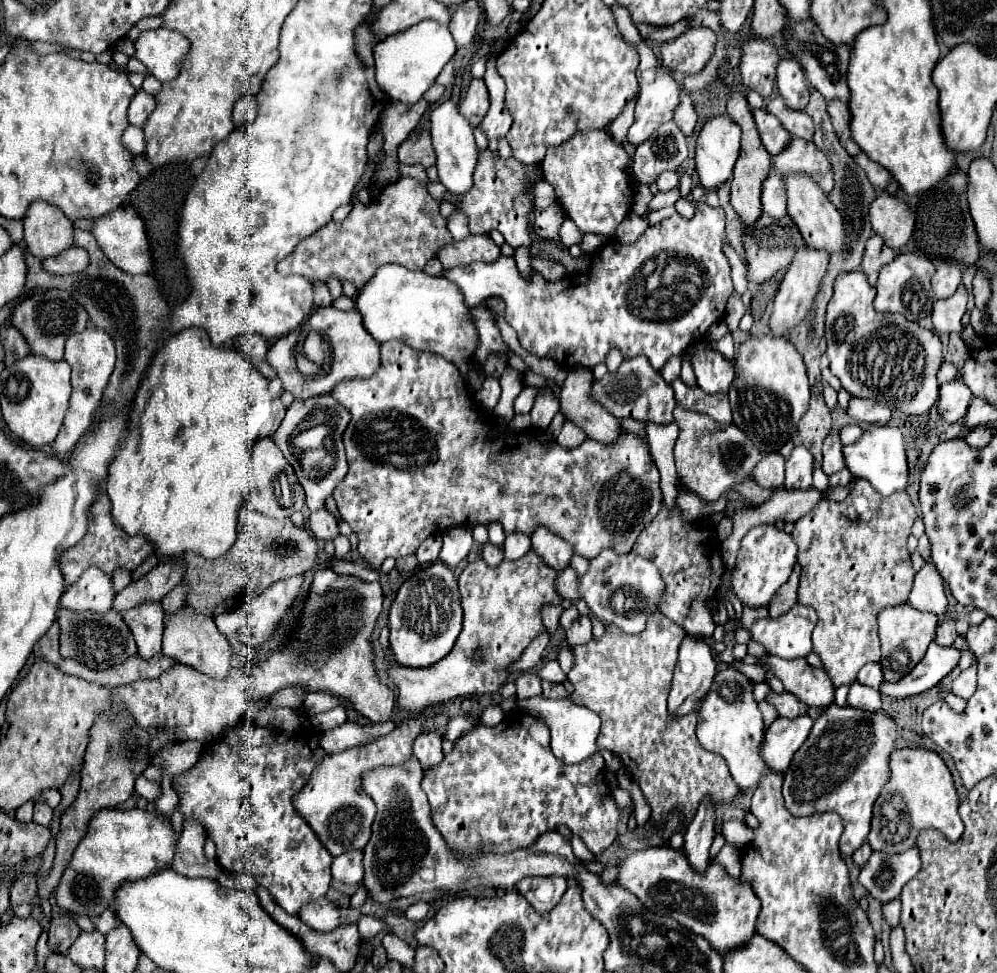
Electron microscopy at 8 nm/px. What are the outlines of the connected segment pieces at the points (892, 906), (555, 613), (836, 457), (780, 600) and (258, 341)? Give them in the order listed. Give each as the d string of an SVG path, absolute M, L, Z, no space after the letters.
M893 899L893 903L883 903L881 913L883 913L883 919L887 921L887 925L891 929L897 927L899 925L899 915L901 915L901 901Z
M545 605L545 609L543 609L543 623L545 623L549 635L553 635L555 629L559 627L561 613L563 613L563 607L561 605Z
M837 431L829 433L825 443L823 443L823 463L821 463L821 469L825 475L833 475L845 467L841 447L843 445L839 441L839 433Z
M795 565L789 581L775 593L773 601L769 603L769 615L771 617L779 617L779 615L787 613L793 605L797 605L797 583L799 583L799 575L801 575L801 567Z
M239 335L235 339L235 347L239 347L239 351L243 351L247 357L251 357L253 365L259 367L263 375L267 375L269 379L277 377L273 367L269 367L269 363L267 363L269 341L265 337L259 337L259 335Z

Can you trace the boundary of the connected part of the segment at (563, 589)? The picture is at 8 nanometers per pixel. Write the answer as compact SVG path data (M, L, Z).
M567 567L567 569L559 571L555 587L563 595L563 599L571 599L571 601L581 599L581 595L577 595L577 573L575 573L573 567Z

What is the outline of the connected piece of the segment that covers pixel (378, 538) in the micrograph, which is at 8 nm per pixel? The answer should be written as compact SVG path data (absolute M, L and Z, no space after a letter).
M387 341L387 343L381 345L381 365L379 365L379 369L377 369L377 373L373 377L341 381L341 383L337 383L337 387L333 387L331 395L339 403L343 403L343 407L351 413L351 421L349 421L345 433L343 433L343 443L345 443L345 451L347 451L347 459L349 459L349 473L335 487L333 499L337 503L339 515L343 517L343 521L349 523L349 527L353 529L353 533L359 539L357 553L375 571L379 571L379 567L385 561L385 557L399 559L399 557L405 557L405 555L413 555L417 551L417 547L429 535L433 535L437 531L443 531L447 527L453 527L453 525L485 525L487 527L491 523L501 523L505 535L509 535L513 531L519 531L519 533L525 533L525 535L533 535L533 531L539 525L543 525L551 533L555 533L561 539L565 539L567 543L571 543L575 553L585 557L585 559L597 557L603 549L629 553L633 549L633 543L635 543L637 535L643 531L643 527L661 509L659 471L657 471L655 463L651 461L647 443L643 439L637 439L631 433L623 433L615 445L605 445L605 443L599 443L595 439L587 439L585 443L581 443L575 449L563 449L557 443L553 443L553 447L547 449L531 433L521 433L521 435L505 435L505 433L501 433L499 435L499 433L495 433L495 425L493 425L495 421L493 421L491 413L485 413L477 405L473 405L473 397L469 395L469 391L467 391L467 387L463 383L463 377L459 375L457 367L451 361L443 359L441 355L429 353L429 351L417 351L417 349L409 347L403 341Z

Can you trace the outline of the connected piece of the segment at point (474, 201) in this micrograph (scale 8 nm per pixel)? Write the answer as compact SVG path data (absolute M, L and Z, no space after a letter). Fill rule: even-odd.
M479 151L479 163L475 167L475 175L473 175L473 187L465 193L465 195L459 195L455 207L457 211L465 213L467 215L467 221L469 221L469 233L471 235L487 235L491 233L493 229L499 229L503 235L505 235L505 241L517 249L517 247L531 247L533 243L533 227L531 227L531 221L529 221L529 213L535 211L535 195L533 193L527 193L531 181L527 179L525 175L525 165L519 161L519 159L501 159L497 155L493 155L493 151Z

